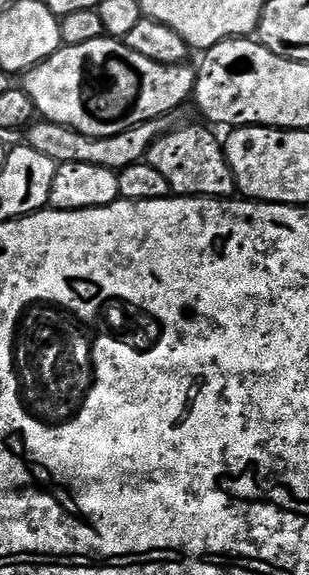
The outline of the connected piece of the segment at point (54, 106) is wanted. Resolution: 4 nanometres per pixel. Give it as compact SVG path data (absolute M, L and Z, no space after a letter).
M104 37L97 41L88 41L85 45L64 45L60 47L57 53L53 53L53 57L49 57L41 65L34 67L32 71L24 71L21 76L21 90L30 97L35 103L36 108L51 107L50 122L57 125L65 125L69 129L73 129L82 135L89 137L113 137L117 133L125 133L125 129L133 129L142 123L148 123L154 119L162 119L170 116L170 111L175 111L183 102L190 100L195 93L195 77L197 71L194 66L178 63L177 65L161 65L157 61L149 61L149 57L141 57L141 53L137 53L128 43L121 39L112 39Z

